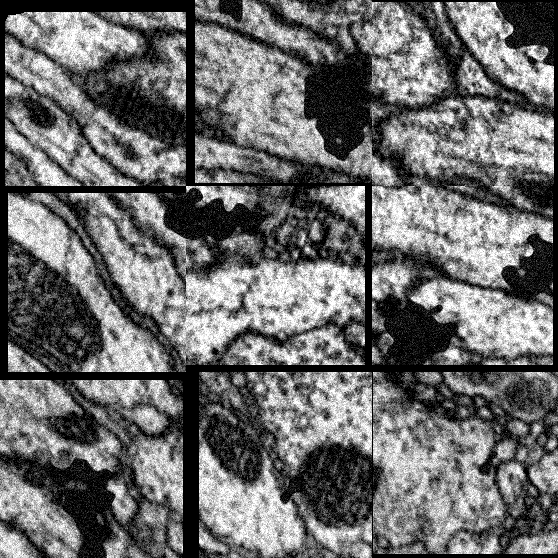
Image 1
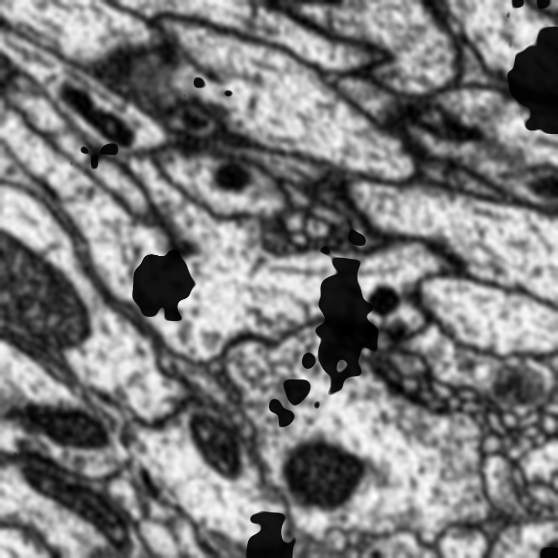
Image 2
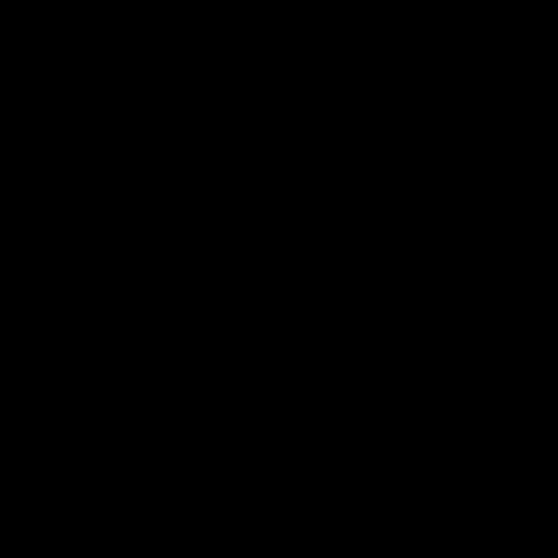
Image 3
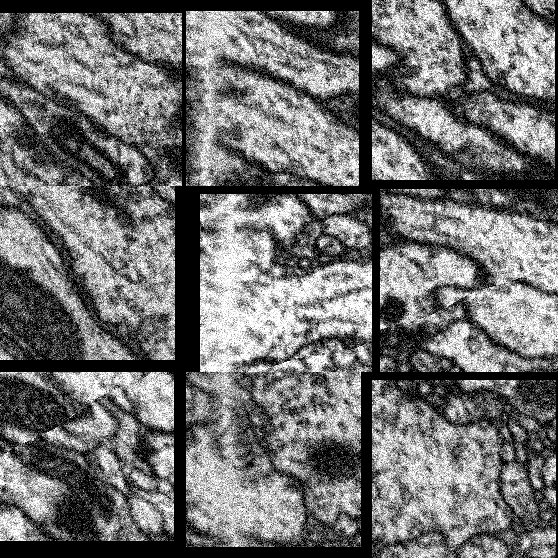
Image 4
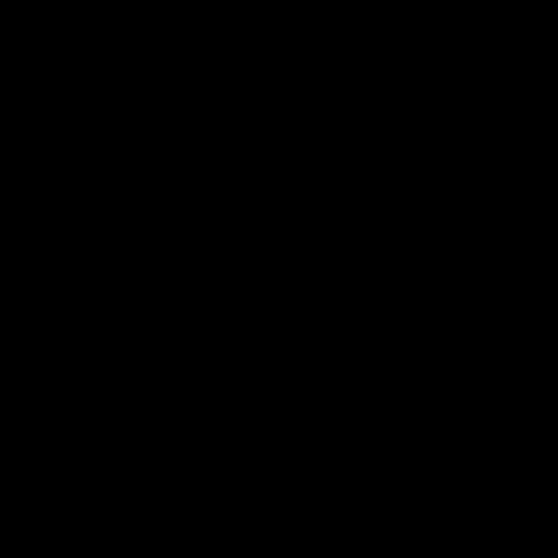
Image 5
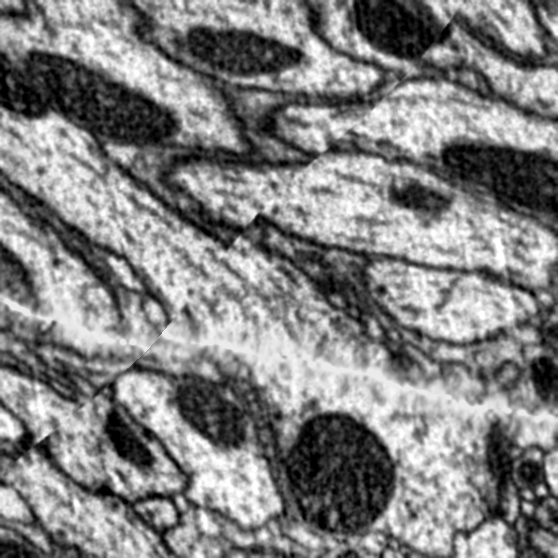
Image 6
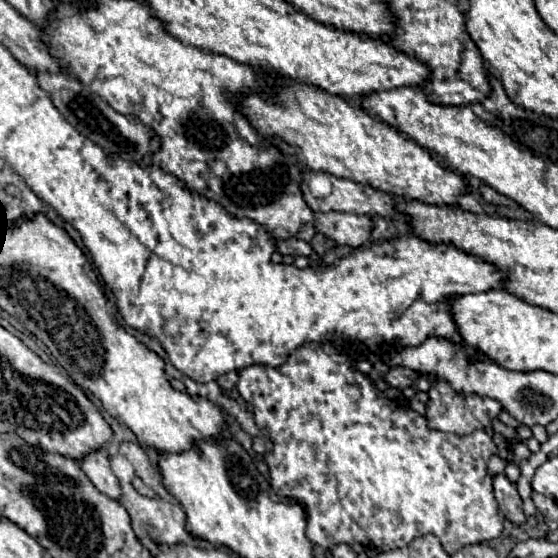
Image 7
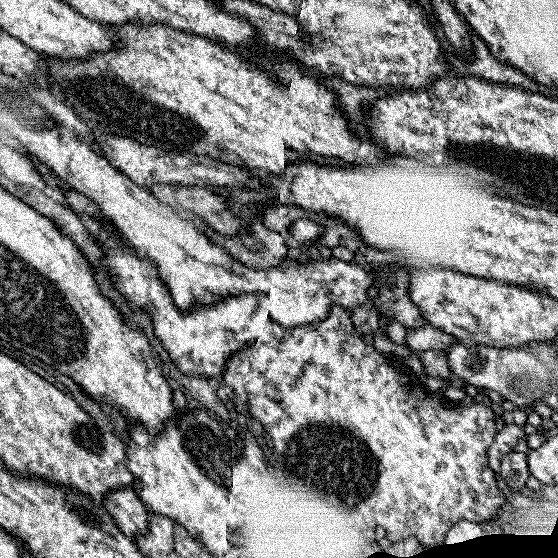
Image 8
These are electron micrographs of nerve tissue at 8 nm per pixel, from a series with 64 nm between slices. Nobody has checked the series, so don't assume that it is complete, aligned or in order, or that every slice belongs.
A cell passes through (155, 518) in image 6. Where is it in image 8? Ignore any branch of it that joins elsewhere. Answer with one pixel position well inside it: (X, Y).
(126, 508)

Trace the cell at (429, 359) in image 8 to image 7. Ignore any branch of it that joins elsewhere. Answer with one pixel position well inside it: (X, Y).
(398, 377)

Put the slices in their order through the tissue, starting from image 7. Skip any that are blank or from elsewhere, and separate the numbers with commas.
7, 4, 2, 1, 8, 6

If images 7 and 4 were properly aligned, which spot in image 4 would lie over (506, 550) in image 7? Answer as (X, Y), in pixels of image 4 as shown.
(515, 543)

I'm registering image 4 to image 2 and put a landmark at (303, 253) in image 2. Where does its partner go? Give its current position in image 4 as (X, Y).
(316, 267)

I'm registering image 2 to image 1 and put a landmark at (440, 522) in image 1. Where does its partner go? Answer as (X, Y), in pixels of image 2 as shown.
(428, 514)

